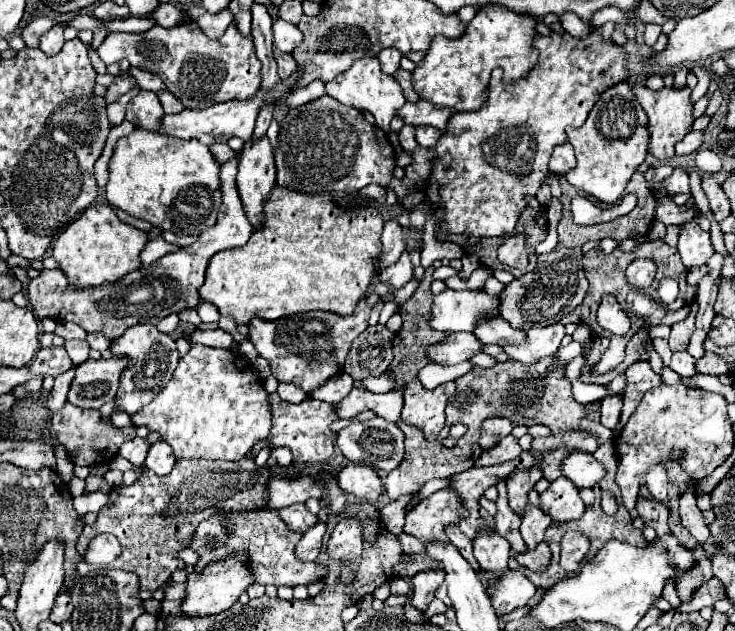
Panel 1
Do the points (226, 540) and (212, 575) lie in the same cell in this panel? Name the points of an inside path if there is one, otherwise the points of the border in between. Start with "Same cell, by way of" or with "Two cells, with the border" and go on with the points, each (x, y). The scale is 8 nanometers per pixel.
Two cells, with the border (195, 572), (204, 570), (204, 567), (211, 562), (218, 562), (232, 555), (245, 553), (251, 574), (253, 574), (254, 584)

